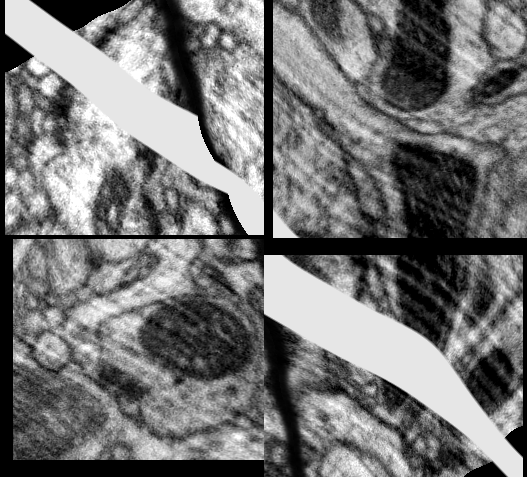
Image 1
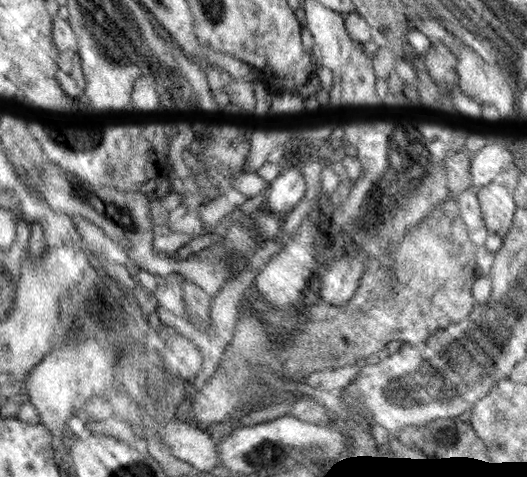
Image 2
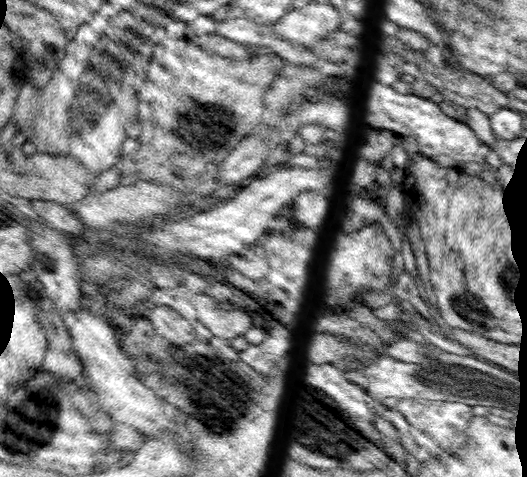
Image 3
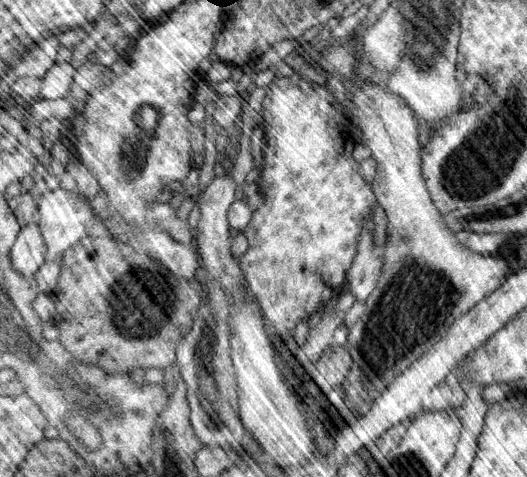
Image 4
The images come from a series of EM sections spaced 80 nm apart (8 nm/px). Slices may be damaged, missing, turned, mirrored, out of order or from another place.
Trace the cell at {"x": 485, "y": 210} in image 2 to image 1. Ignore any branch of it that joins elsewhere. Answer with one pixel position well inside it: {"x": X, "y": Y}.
{"x": 51, "y": 353}

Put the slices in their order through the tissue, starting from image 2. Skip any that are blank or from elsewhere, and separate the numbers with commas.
2, 3, 4, 1

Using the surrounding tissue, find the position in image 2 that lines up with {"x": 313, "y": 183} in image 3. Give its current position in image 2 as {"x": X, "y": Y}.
{"x": 312, "y": 179}

